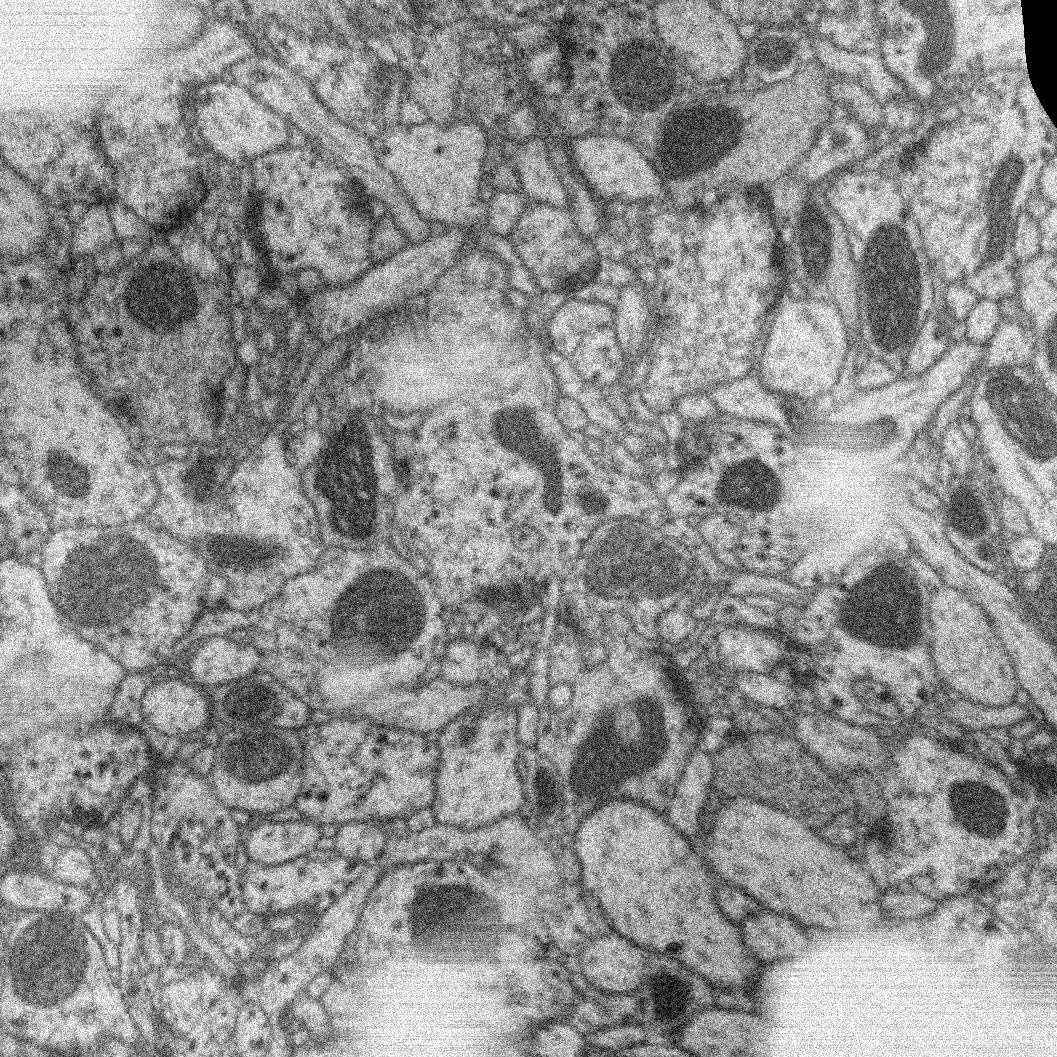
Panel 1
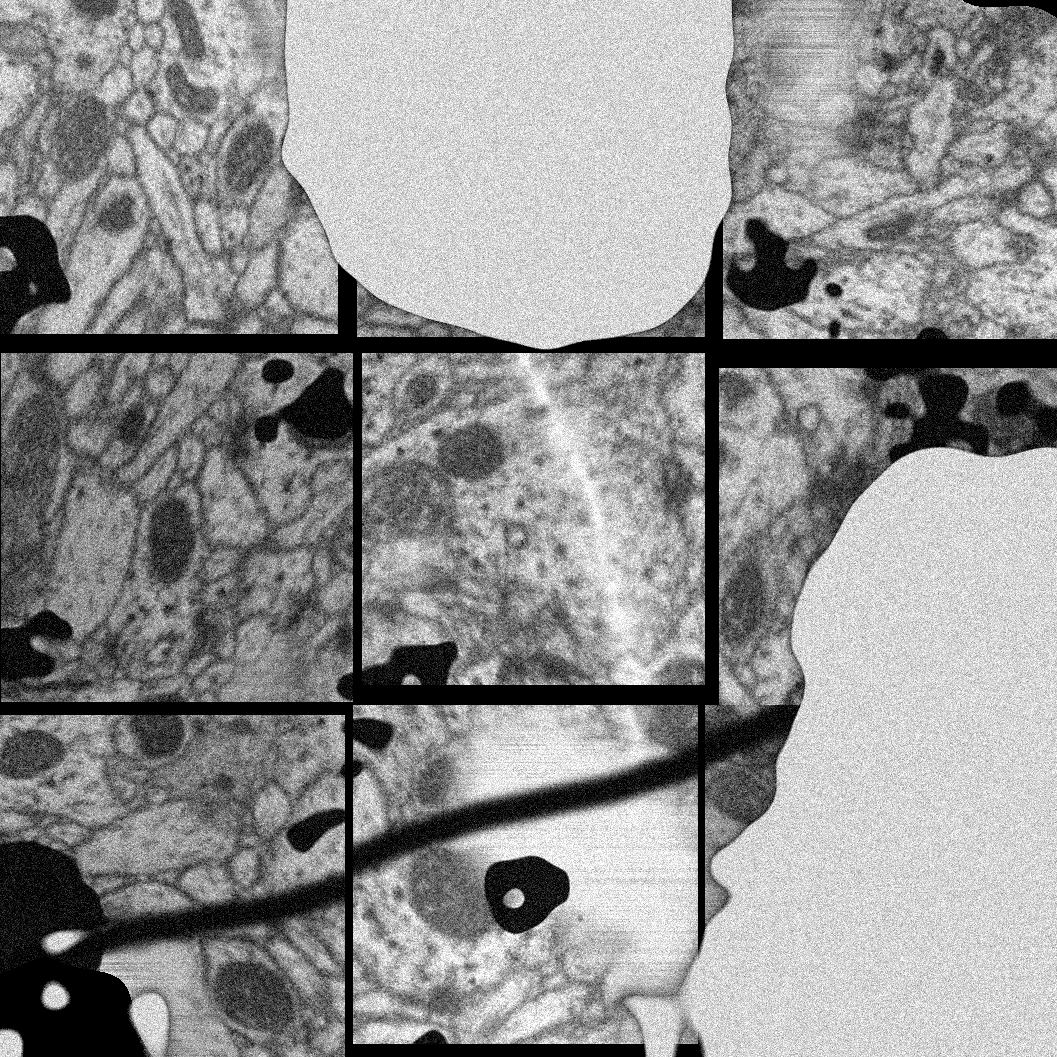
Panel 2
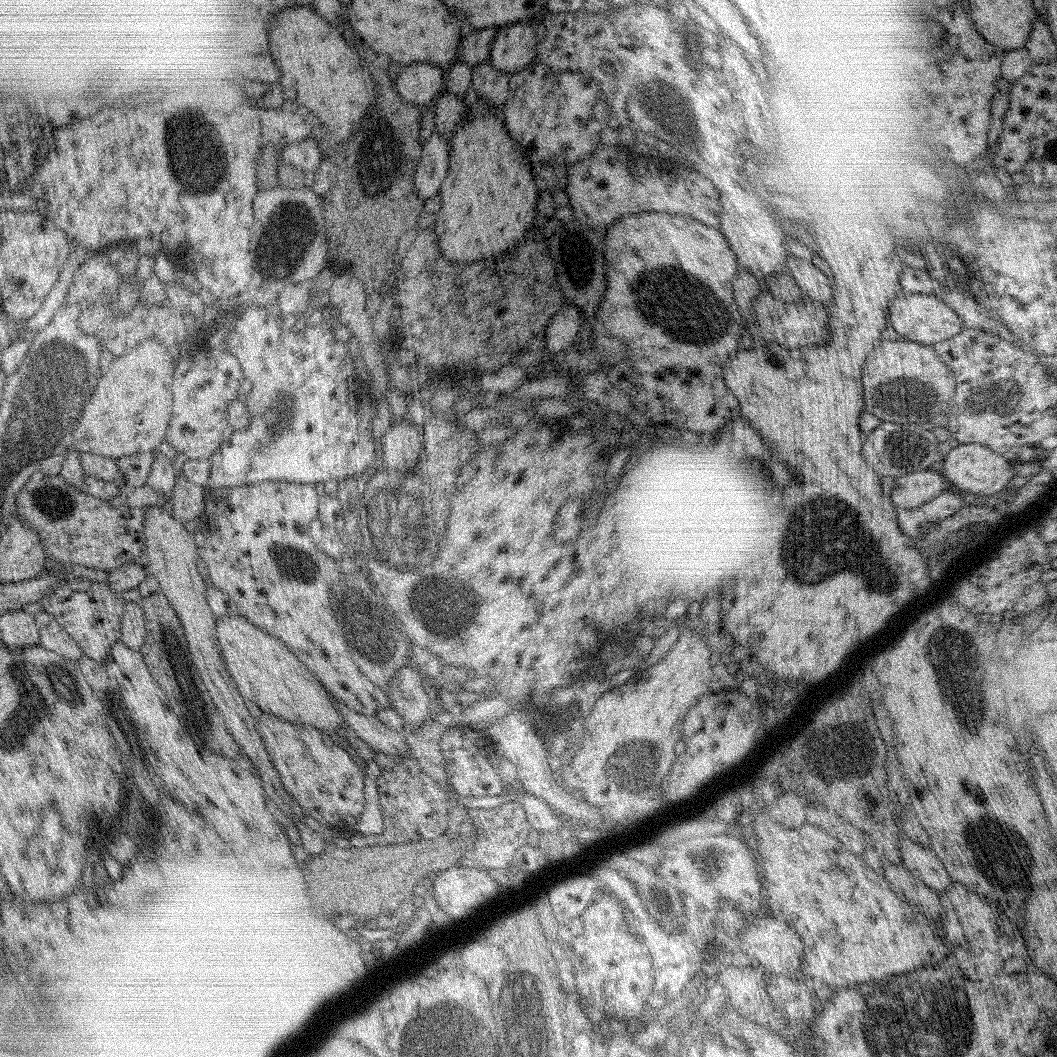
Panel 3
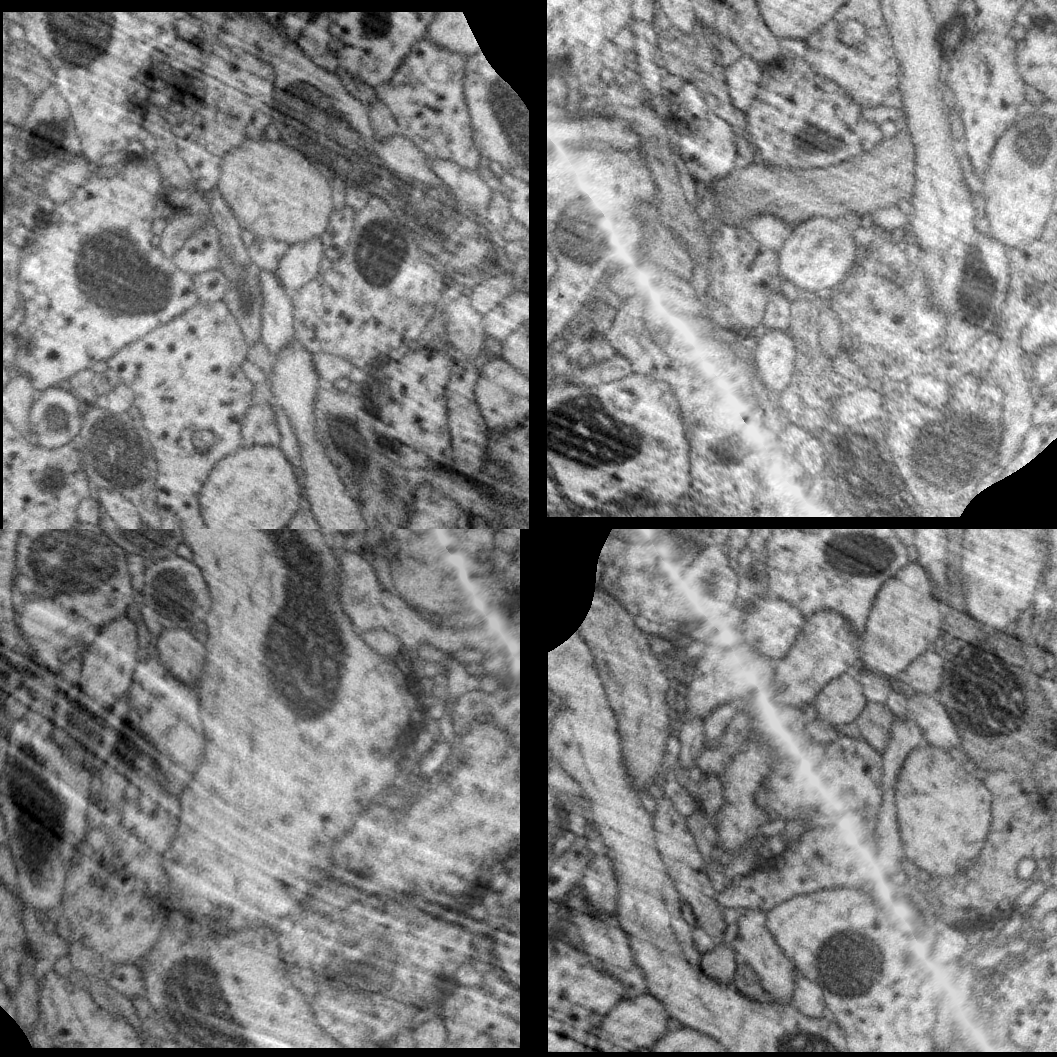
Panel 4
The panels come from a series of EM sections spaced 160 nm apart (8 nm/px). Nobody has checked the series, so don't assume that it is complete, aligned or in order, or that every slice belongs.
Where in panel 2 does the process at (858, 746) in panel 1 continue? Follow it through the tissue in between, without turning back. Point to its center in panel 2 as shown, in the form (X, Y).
(155, 733)

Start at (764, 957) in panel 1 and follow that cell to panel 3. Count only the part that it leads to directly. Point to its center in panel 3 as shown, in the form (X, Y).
(422, 84)

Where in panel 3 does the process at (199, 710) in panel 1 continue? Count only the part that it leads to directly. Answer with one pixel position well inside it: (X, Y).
(972, 467)

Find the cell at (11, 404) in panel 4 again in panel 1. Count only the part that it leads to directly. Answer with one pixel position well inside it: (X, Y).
(674, 625)

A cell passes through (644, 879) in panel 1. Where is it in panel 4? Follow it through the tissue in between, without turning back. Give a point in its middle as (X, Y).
(943, 816)

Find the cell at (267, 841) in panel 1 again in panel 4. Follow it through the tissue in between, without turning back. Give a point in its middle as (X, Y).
(632, 1025)

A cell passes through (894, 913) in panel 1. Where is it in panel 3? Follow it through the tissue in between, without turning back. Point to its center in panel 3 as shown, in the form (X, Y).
(262, 67)

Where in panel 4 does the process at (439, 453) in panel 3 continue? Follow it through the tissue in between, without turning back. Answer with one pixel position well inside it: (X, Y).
(56, 418)

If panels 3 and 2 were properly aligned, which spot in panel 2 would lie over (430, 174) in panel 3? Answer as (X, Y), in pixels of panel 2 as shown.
(272, 826)

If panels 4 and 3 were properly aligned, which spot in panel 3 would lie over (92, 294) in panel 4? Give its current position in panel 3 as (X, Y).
(307, 413)

